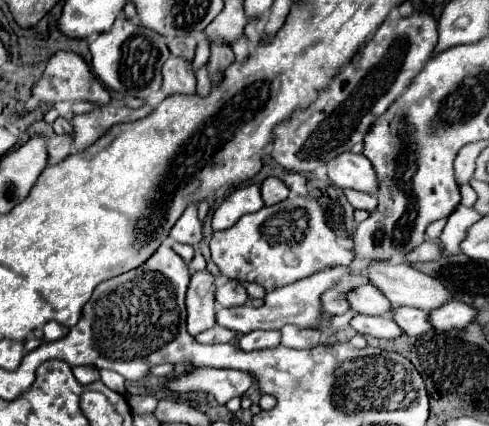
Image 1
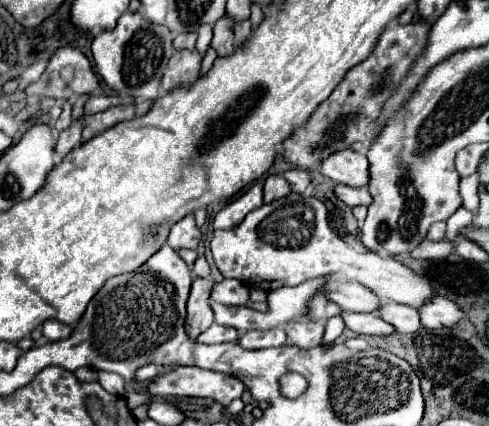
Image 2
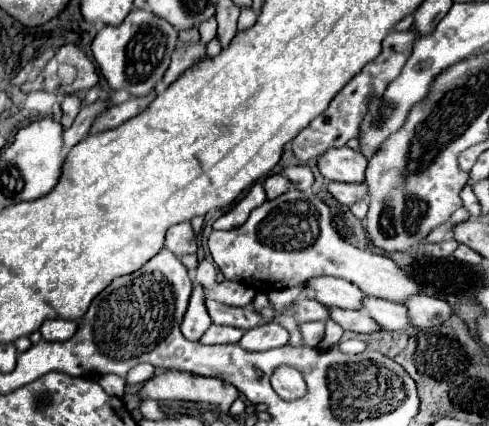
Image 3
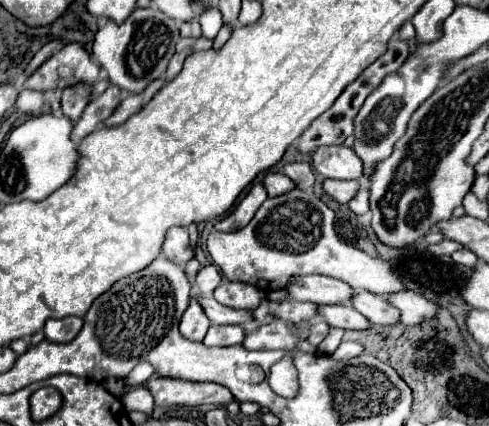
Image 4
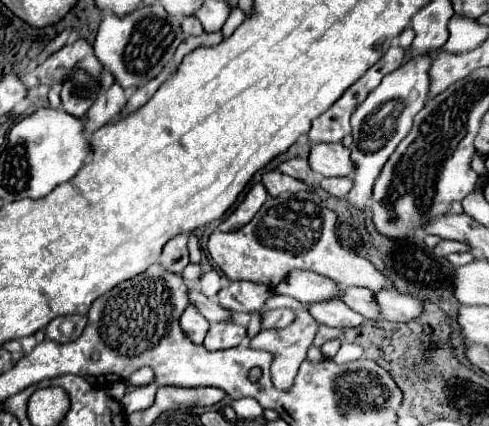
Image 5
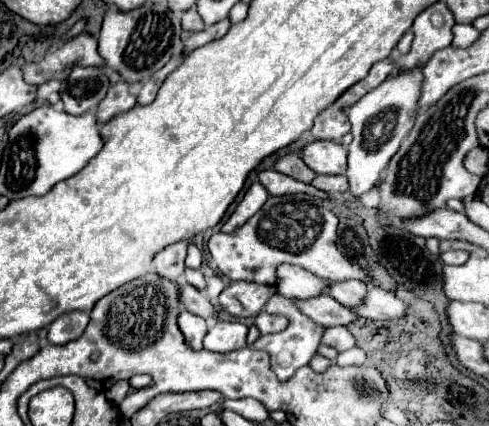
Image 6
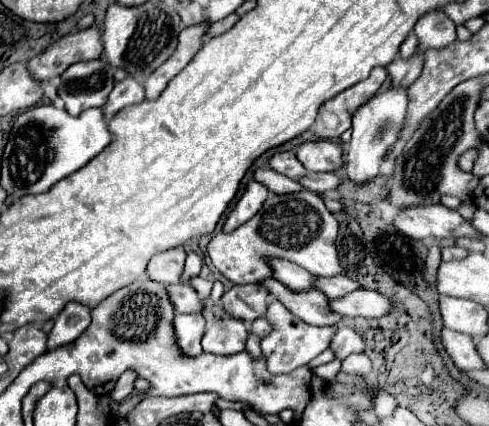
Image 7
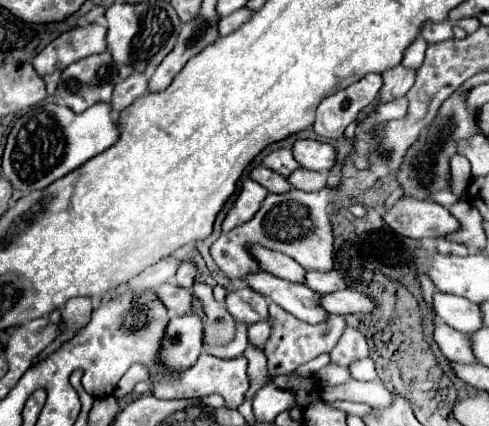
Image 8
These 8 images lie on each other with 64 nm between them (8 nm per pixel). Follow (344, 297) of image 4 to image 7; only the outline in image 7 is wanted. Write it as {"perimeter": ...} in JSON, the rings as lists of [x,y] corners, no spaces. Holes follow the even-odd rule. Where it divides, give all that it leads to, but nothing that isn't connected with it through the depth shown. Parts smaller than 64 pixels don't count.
{"perimeter":[[[270,258],[268,260],[270,268],[272,268],[272,276],[276,280],[280,280],[282,284],[288,284],[288,288],[292,290],[304,290],[304,288],[312,288],[312,280],[314,276],[310,272],[306,272],[304,268],[300,268],[298,264],[284,260],[284,258]]]}

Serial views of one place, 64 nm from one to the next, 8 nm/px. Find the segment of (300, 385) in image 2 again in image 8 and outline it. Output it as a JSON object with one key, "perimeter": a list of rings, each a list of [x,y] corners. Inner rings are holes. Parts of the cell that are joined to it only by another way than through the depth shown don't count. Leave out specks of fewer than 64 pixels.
{"perimeter":[[[270,304],[270,316],[268,316],[268,324],[272,328],[272,336],[268,338],[268,344],[264,346],[264,354],[266,358],[270,358],[270,374],[272,376],[280,376],[280,374],[290,374],[292,370],[296,370],[300,364],[310,362],[312,358],[320,356],[320,354],[328,354],[332,352],[332,348],[338,344],[340,336],[346,330],[346,318],[338,316],[338,314],[330,314],[330,318],[326,322],[320,324],[308,324],[302,320],[296,320],[292,314],[288,314],[284,308],[280,308],[278,304]]]}

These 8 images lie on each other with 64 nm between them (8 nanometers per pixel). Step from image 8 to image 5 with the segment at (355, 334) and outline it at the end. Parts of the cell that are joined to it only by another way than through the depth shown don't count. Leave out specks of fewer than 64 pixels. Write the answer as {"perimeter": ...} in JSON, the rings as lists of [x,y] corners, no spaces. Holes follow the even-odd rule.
{"perimeter":[[[320,326],[314,346],[322,346],[328,340],[342,340],[344,342],[344,332],[340,328],[330,328],[330,326]]]}

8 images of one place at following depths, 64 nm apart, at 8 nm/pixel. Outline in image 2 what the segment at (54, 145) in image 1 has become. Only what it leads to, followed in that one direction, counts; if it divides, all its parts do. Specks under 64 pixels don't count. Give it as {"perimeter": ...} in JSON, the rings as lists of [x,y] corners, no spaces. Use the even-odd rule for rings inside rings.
{"perimeter":[[[82,114],[78,120],[74,120],[68,130],[64,130],[64,132],[58,134],[58,142],[56,142],[56,154],[58,156],[66,156],[76,144],[80,144],[80,140],[82,140],[82,128],[84,128],[84,124],[82,124],[84,116],[86,114]]]}

